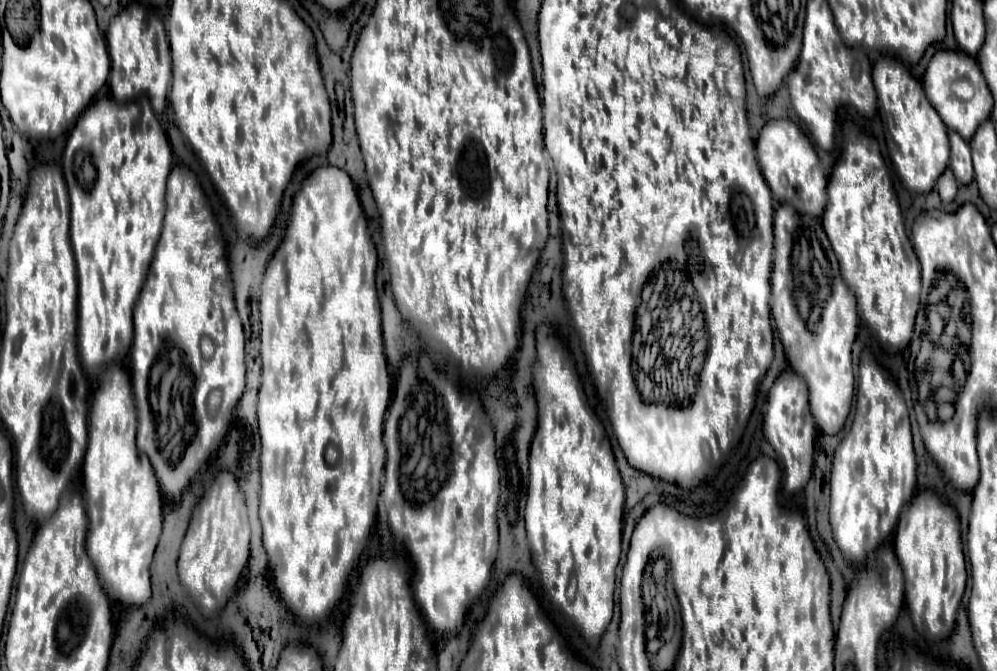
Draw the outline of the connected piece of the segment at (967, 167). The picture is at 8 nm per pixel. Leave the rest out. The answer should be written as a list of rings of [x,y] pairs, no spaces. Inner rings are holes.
[[[949,131],[949,143],[951,143],[951,159],[949,167],[953,167],[953,173],[957,175],[957,181],[967,185],[973,181],[973,159],[971,159],[971,147],[957,131]]]

